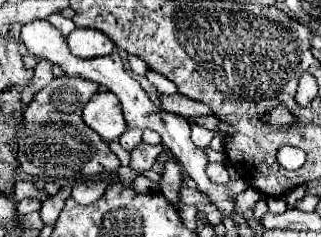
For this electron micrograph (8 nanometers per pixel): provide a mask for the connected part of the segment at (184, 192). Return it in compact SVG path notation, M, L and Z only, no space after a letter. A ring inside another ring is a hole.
M184 186L182 190L180 190L180 202L182 204L192 204L192 206L198 206L198 204L204 204L204 202L208 202L208 198L204 198L202 196L202 192L196 188L196 186Z

